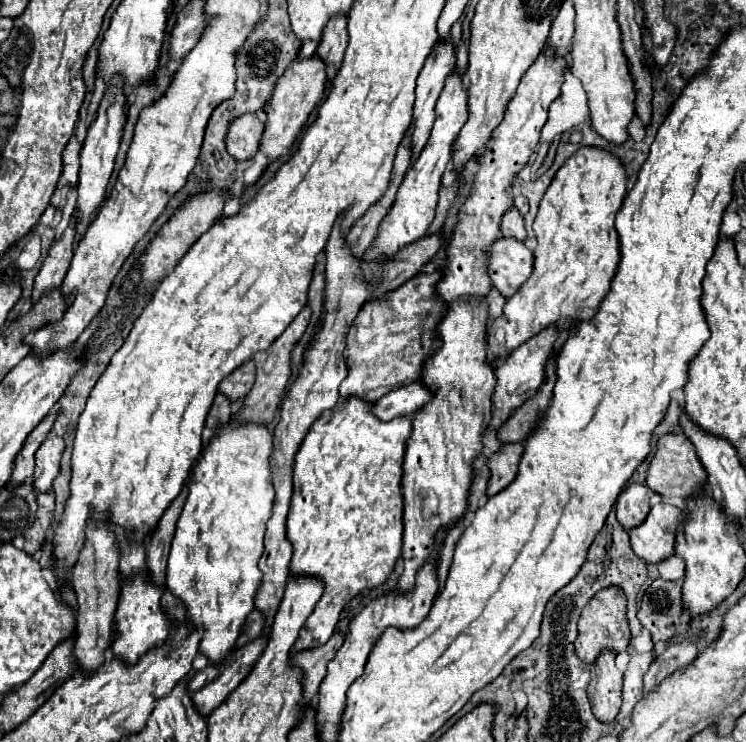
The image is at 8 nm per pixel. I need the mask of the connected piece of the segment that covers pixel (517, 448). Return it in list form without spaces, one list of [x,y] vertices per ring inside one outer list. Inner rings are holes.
[[[507,443],[499,449],[499,453],[489,457],[491,479],[487,483],[487,497],[493,497],[495,493],[499,493],[517,477],[521,453],[523,453],[523,445]]]

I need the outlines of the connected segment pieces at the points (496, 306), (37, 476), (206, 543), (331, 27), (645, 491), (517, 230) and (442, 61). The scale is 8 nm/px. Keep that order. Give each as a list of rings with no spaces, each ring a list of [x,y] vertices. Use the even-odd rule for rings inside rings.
[[[491,289],[489,297],[487,297],[487,303],[489,303],[489,315],[491,317],[499,317],[503,313],[505,297],[501,297],[501,293],[497,293],[497,289]]]
[[[57,435],[47,437],[43,441],[43,445],[39,447],[39,451],[35,455],[37,465],[35,465],[35,473],[33,473],[33,485],[39,493],[45,493],[51,489],[53,479],[59,473],[59,461],[61,461],[63,449],[65,449],[65,443]]]
[[[221,425],[189,477],[189,495],[171,543],[167,587],[185,603],[191,625],[205,631],[199,651],[211,663],[223,661],[231,653],[261,585],[257,561],[275,501],[269,453],[271,431],[267,425]],[[191,583],[199,583],[201,591],[193,591]]]
[[[333,17],[333,21],[325,25],[325,33],[319,41],[317,55],[327,65],[333,65],[339,69],[345,47],[347,47],[347,17]]]
[[[631,483],[617,497],[617,503],[615,503],[617,521],[625,529],[633,529],[635,525],[641,525],[649,515],[649,497],[651,497],[651,489],[647,485]]]
[[[511,209],[503,215],[503,221],[501,221],[501,233],[505,237],[515,237],[519,241],[525,239],[525,225],[523,225],[523,215],[517,211],[517,209]]]
[[[445,41],[437,43],[427,57],[415,87],[413,103],[413,133],[411,133],[411,163],[419,157],[421,149],[429,141],[429,129],[435,121],[435,103],[443,89],[445,77],[455,69],[455,47]]]

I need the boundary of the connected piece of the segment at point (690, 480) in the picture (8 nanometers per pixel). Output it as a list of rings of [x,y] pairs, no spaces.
[[[667,433],[667,435],[659,437],[659,441],[657,441],[657,451],[649,463],[645,481],[663,499],[677,499],[677,497],[689,499],[691,493],[697,491],[697,487],[701,487],[707,481],[707,473],[699,461],[691,441],[685,435]]]

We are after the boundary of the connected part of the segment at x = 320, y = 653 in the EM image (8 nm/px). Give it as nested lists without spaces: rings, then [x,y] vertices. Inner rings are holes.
[[[333,633],[333,637],[325,645],[293,655],[293,665],[297,665],[297,669],[301,669],[301,673],[305,673],[303,685],[305,685],[307,705],[317,701],[319,685],[327,673],[327,663],[335,657],[335,651],[341,645],[343,645],[343,633]]]

